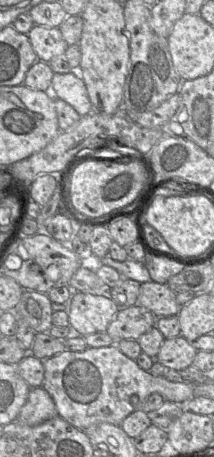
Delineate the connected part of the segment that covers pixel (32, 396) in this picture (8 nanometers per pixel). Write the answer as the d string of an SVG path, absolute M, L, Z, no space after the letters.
M32 387L16 422L36 426L57 416L53 399L43 387Z

